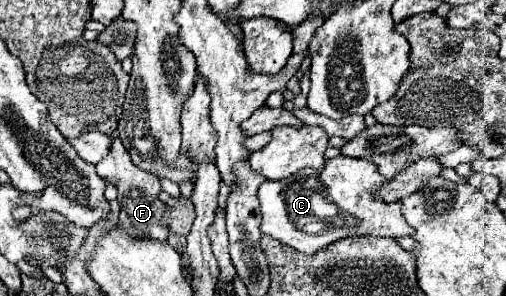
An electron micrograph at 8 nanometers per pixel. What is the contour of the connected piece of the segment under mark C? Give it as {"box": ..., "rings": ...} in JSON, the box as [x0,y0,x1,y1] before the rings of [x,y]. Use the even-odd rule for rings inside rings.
{"box":[257,155,415,253],"rings":[[[345,155],[325,159],[321,171],[301,169],[287,179],[265,181],[257,193],[263,213],[261,231],[301,253],[317,253],[351,235],[413,237],[415,231],[403,221],[399,201],[391,205],[375,201],[375,189],[385,185],[385,181],[387,179],[379,173],[377,165],[371,165],[371,161],[367,163],[359,157]]]}

